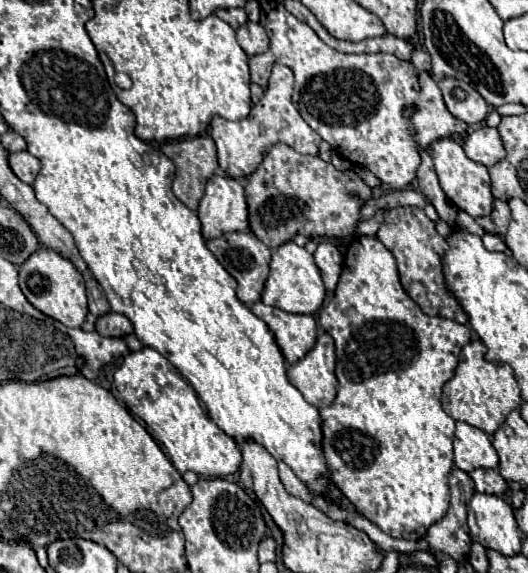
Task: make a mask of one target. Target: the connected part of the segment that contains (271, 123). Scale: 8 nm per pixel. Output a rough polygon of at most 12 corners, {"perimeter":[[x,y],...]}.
{"perimeter":[[274,64],[248,118],[216,116],[228,176],[252,174],[276,142],[318,154],[322,138],[292,104],[292,70]]}

